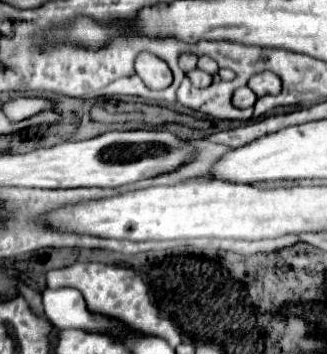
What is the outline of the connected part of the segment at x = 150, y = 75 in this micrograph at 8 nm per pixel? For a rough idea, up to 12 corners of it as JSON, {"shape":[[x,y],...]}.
{"shape":[[147,51],[137,55],[135,71],[149,89],[173,81],[169,65]]}

